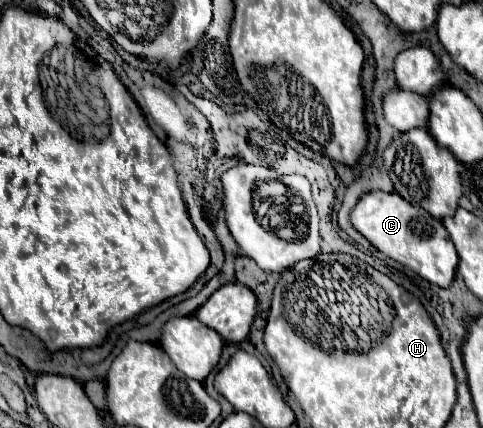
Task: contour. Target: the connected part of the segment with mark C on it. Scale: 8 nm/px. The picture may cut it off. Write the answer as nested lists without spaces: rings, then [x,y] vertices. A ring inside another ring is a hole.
[[[376,190],[376,192],[368,192],[366,196],[362,196],[362,200],[358,200],[358,204],[350,214],[350,220],[354,228],[366,240],[370,240],[382,254],[410,268],[420,278],[442,288],[448,288],[452,284],[456,276],[456,264],[458,264],[456,248],[452,240],[448,240],[450,236],[442,226],[442,222],[430,216],[426,210],[408,204],[396,192]]]

